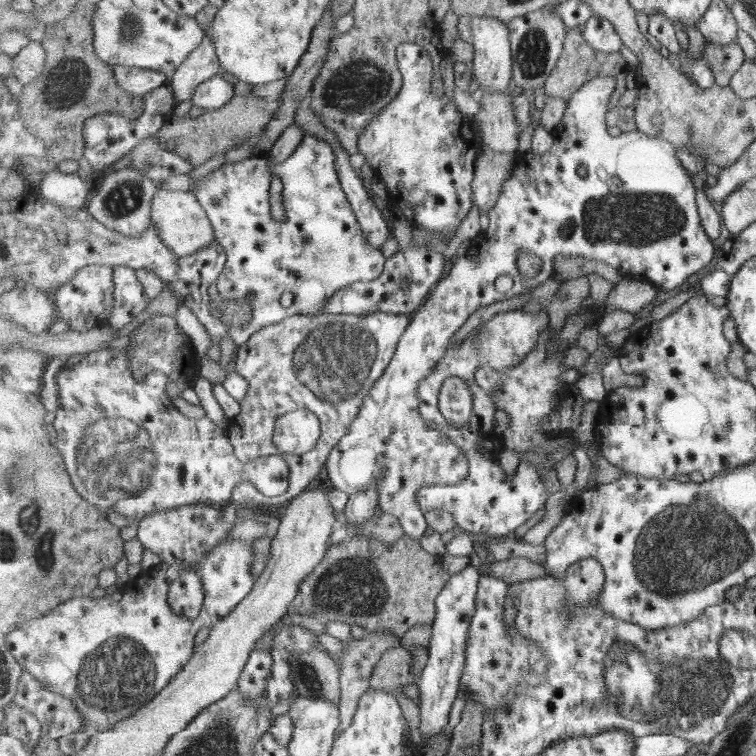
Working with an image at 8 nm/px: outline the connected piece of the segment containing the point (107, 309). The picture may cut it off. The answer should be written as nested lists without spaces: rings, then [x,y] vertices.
[[[89,265],[78,270],[77,274],[55,292],[58,318],[66,320],[72,330],[85,332],[95,326],[108,324],[113,312],[114,303],[114,267],[109,265]]]

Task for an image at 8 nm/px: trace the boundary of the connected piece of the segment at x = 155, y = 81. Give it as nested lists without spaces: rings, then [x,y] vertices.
[[[114,66],[112,69],[116,83],[139,99],[148,92],[167,85],[171,79],[161,71],[153,69],[126,66]]]

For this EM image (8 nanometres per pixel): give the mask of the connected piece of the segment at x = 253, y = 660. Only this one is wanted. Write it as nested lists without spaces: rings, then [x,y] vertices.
[[[255,649],[249,657],[246,667],[243,668],[237,689],[241,696],[249,700],[257,700],[266,695],[266,688],[273,670],[273,659],[269,652]]]

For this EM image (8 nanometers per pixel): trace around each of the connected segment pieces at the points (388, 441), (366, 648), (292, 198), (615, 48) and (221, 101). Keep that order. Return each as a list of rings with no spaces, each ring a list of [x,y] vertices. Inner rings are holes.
[[[613,76],[595,77],[593,81],[586,82],[571,95],[564,119],[554,130],[553,146],[542,155],[518,154],[516,169],[505,181],[501,196],[488,215],[486,231],[470,240],[463,256],[452,260],[446,277],[431,292],[423,306],[412,314],[392,363],[373,385],[348,435],[333,449],[325,464],[332,487],[349,496],[371,489],[377,479],[385,475],[379,486],[380,508],[383,513],[396,516],[406,534],[415,539],[423,538],[430,532],[424,512],[416,501],[417,491],[434,483],[455,487],[455,484],[469,476],[469,460],[465,453],[453,445],[443,430],[431,428],[421,418],[418,390],[420,384],[443,360],[453,334],[459,332],[458,328],[465,324],[465,320],[469,320],[469,316],[473,316],[473,312],[553,278],[555,257],[559,254],[601,261],[619,270],[622,276],[634,276],[635,279],[654,283],[667,291],[677,286],[681,288],[690,276],[705,270],[715,258],[715,248],[719,244],[705,232],[697,210],[697,190],[676,146],[665,139],[638,131],[618,136],[609,132],[606,115],[610,111],[609,98],[615,92],[615,86],[617,80]],[[581,166],[585,167],[585,176],[579,174]],[[524,250],[541,256],[544,261],[541,272],[528,279],[519,276],[520,268],[515,266]],[[501,276],[513,278],[513,287],[503,294],[495,286],[497,278]]]
[[[394,632],[367,634],[361,639],[352,640],[346,643],[344,656],[339,660],[341,664],[340,681],[342,684],[342,696],[340,701],[340,727],[336,732],[336,737],[339,736],[347,727],[353,724],[357,709],[360,705],[361,698],[371,688],[371,672],[377,664],[377,660],[381,658],[381,654],[389,648],[400,646],[402,644],[402,636],[394,635]]]
[[[306,134],[305,138],[303,138],[303,142],[297,146],[297,150],[295,150],[295,152],[293,152],[287,160],[283,160],[281,164],[278,164],[277,168],[274,170],[274,174],[280,177],[282,183],[282,205],[284,207],[283,210],[285,212],[285,216],[287,217],[284,222],[273,220],[273,216],[271,216],[271,194],[269,194],[268,190],[271,188],[272,173],[268,168],[267,158],[249,157],[247,160],[224,164],[209,173],[198,185],[194,185],[193,180],[191,180],[191,176],[186,174],[173,175],[170,179],[164,180],[160,184],[159,187],[168,188],[169,190],[185,190],[187,192],[195,193],[195,196],[197,196],[200,203],[204,206],[204,211],[208,213],[209,220],[212,221],[213,228],[216,232],[216,240],[221,246],[223,246],[228,256],[225,268],[223,269],[219,280],[216,282],[216,289],[219,292],[219,295],[225,299],[245,299],[249,297],[252,302],[253,318],[249,321],[249,324],[244,324],[244,326],[240,326],[240,328],[235,328],[234,326],[230,326],[228,322],[225,322],[230,330],[229,336],[237,347],[243,346],[249,339],[252,338],[253,334],[259,332],[261,329],[271,326],[272,324],[279,324],[291,316],[317,314],[325,315],[325,308],[336,292],[351,286],[353,283],[371,282],[382,275],[384,266],[386,265],[386,258],[383,256],[381,249],[375,248],[368,241],[368,237],[364,235],[364,229],[361,228],[359,219],[357,219],[357,214],[353,211],[353,207],[349,202],[347,193],[342,187],[342,182],[336,167],[337,157],[338,156],[336,155],[336,152],[331,144]]]
[[[592,16],[583,27],[583,33],[590,46],[604,54],[618,54],[623,48],[624,40],[614,23],[605,17]]]
[[[218,75],[199,85],[194,90],[191,101],[193,105],[203,109],[205,113],[217,111],[240,91],[239,87],[223,80],[222,76]]]

